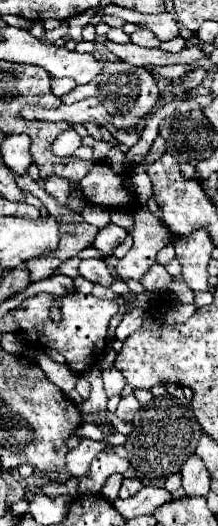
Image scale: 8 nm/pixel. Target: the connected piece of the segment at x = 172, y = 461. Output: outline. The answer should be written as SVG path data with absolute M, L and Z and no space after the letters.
M171 393L157 397L151 403L139 407L131 425L133 431L129 433L129 441L125 445L129 451L129 463L131 467L135 467L135 477L149 487L163 487L165 479L171 473L179 473L183 463L195 453L201 435L199 421L195 419L193 411L187 407L187 399L175 397L173 401Z

